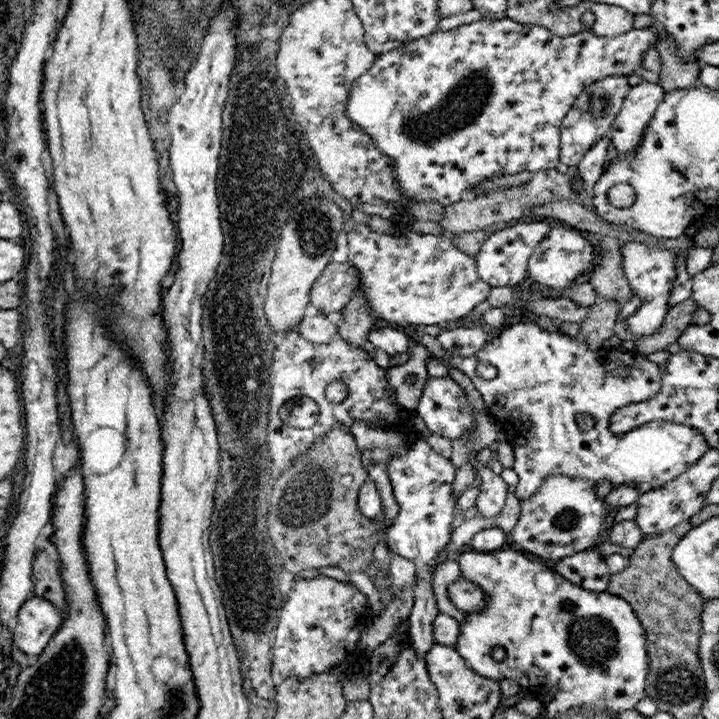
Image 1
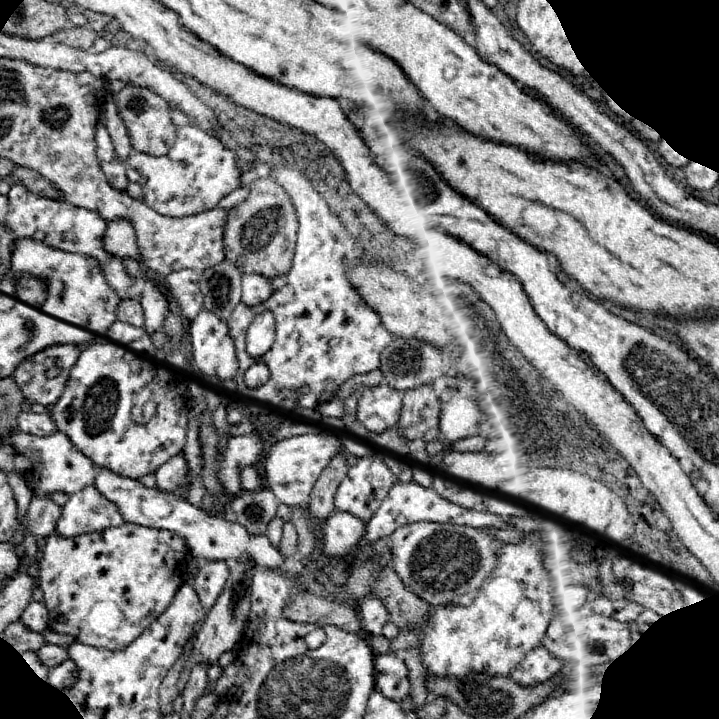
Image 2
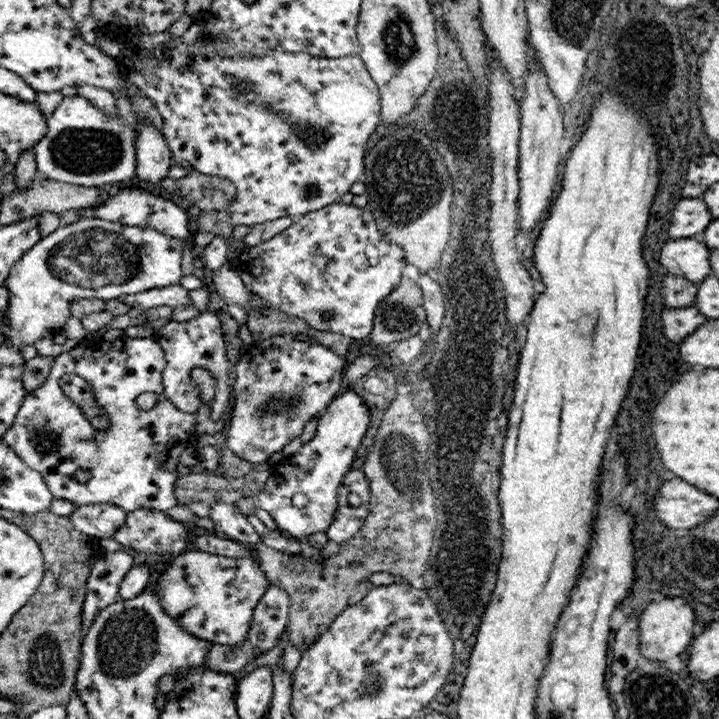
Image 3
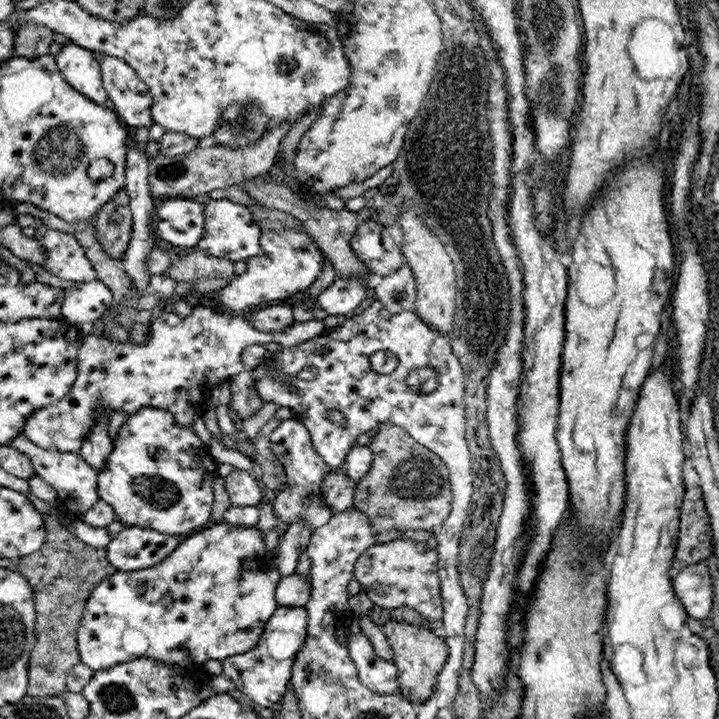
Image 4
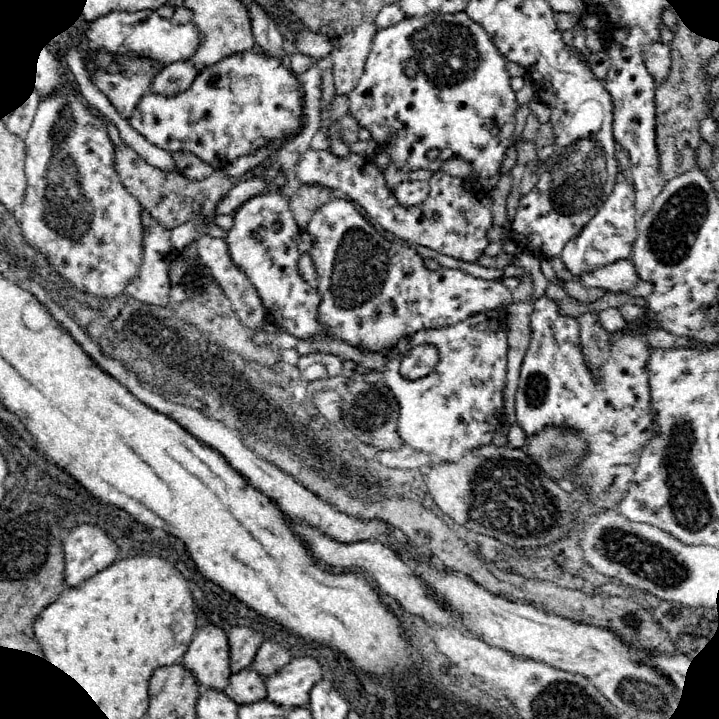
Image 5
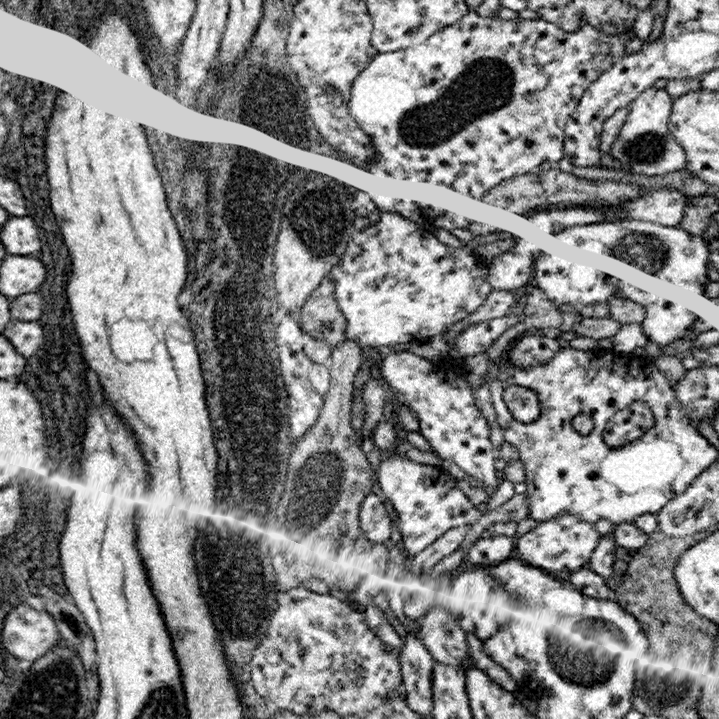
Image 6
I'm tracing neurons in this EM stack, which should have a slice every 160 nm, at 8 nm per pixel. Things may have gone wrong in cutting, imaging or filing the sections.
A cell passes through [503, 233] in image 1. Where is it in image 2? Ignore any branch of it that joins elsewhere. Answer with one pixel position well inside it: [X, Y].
[362, 490]

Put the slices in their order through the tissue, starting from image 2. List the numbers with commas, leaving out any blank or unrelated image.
2, 4, 1, 6, 3, 5

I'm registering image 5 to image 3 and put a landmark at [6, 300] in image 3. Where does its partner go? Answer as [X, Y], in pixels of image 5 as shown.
[585, 80]

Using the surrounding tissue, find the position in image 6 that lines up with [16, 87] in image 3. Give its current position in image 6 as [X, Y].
[711, 85]

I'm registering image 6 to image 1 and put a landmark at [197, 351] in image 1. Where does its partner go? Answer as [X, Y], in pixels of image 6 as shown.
[201, 364]

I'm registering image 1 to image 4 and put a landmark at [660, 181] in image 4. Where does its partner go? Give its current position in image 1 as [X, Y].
[60, 215]

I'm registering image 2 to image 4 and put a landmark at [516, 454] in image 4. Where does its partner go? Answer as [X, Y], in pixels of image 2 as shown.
[356, 160]

